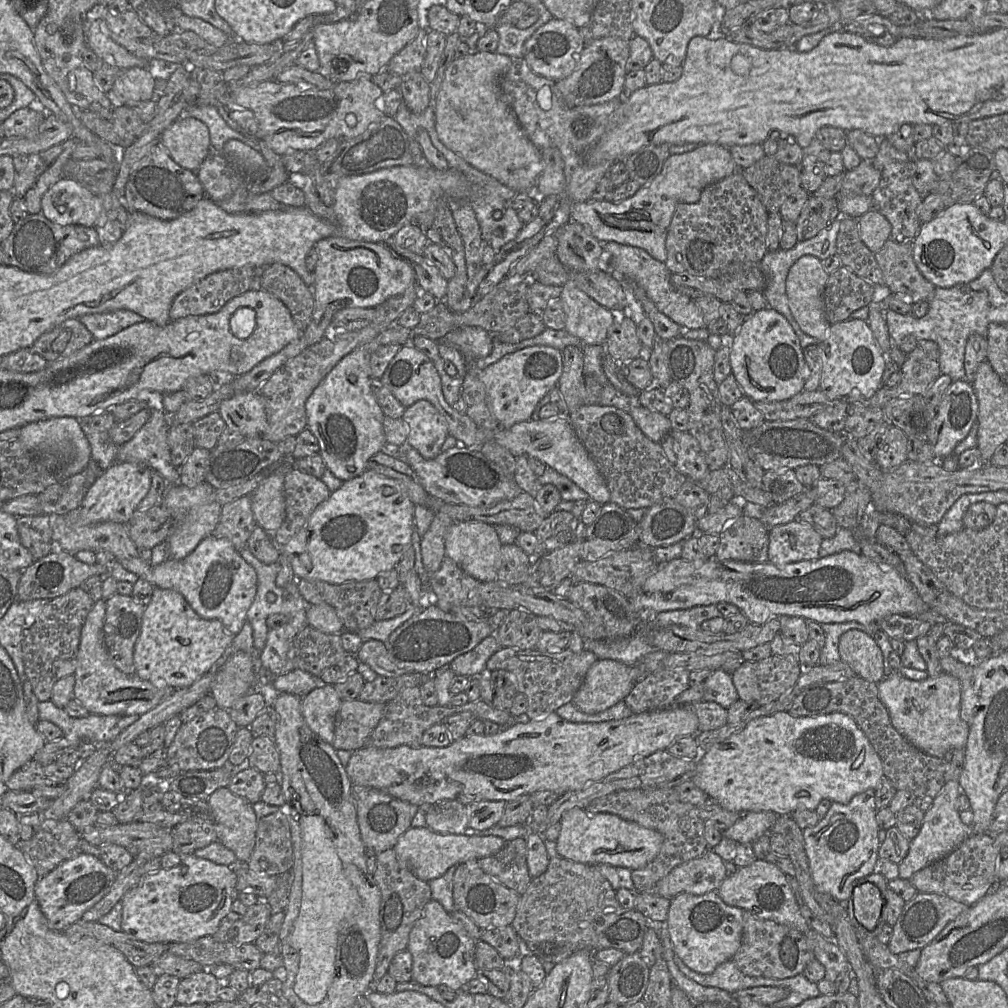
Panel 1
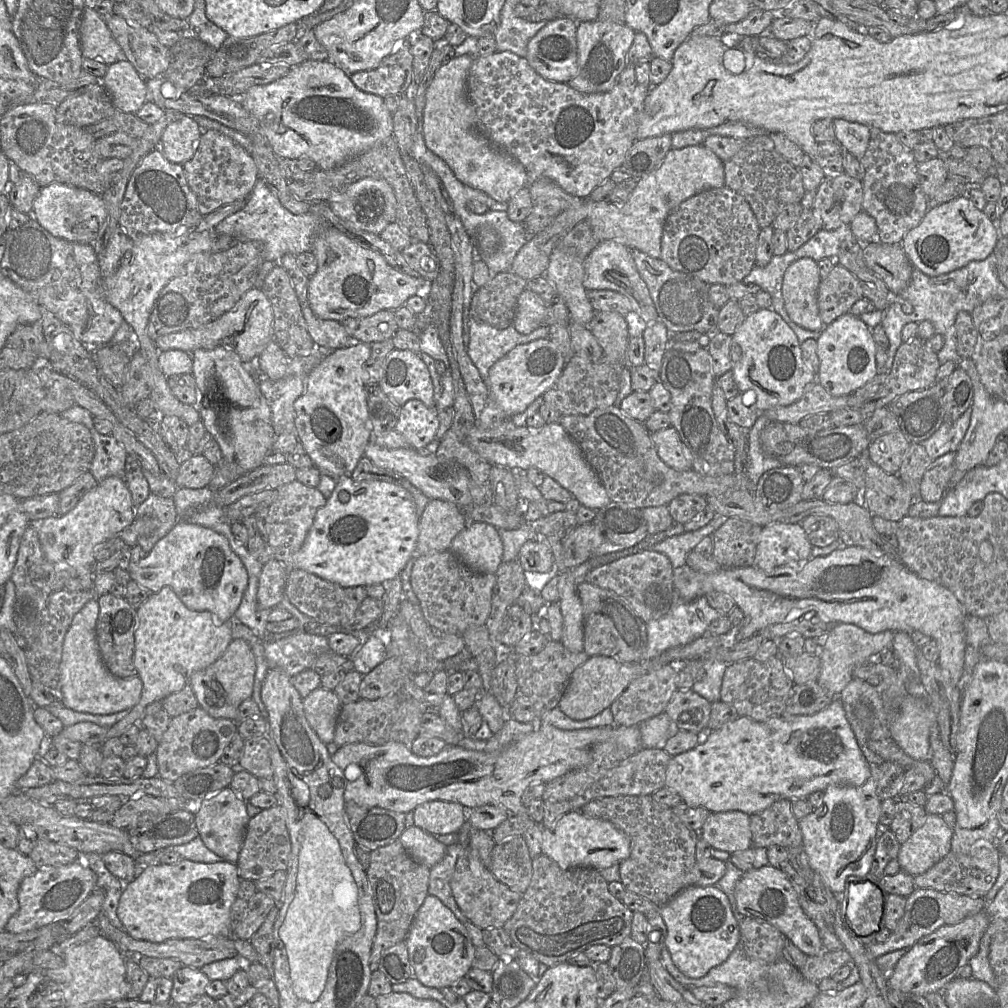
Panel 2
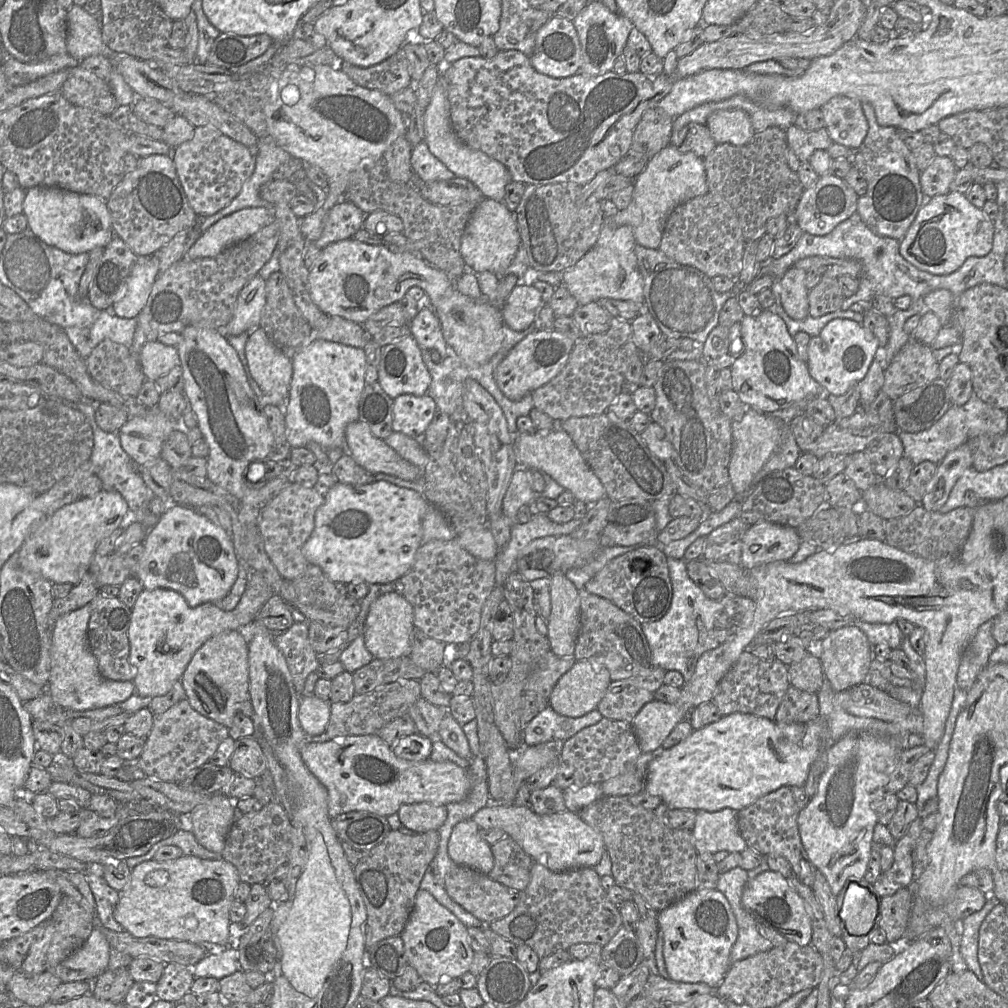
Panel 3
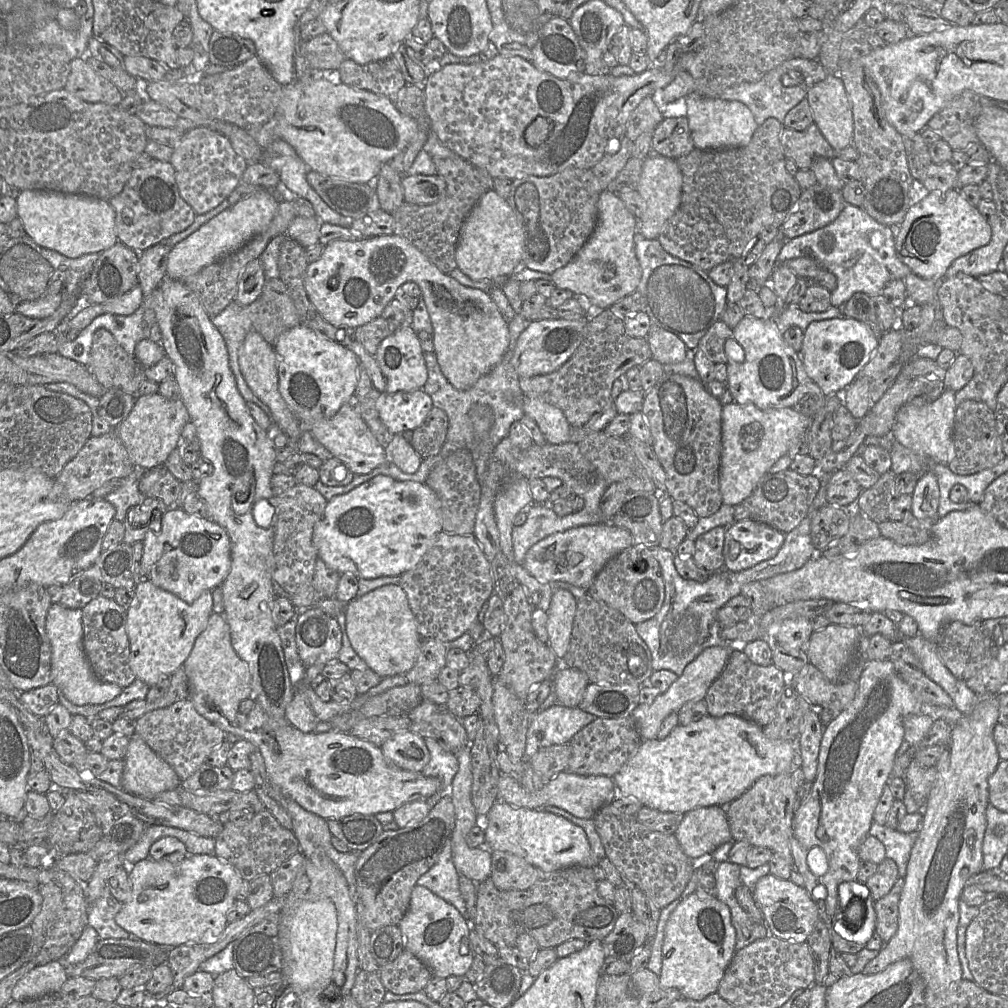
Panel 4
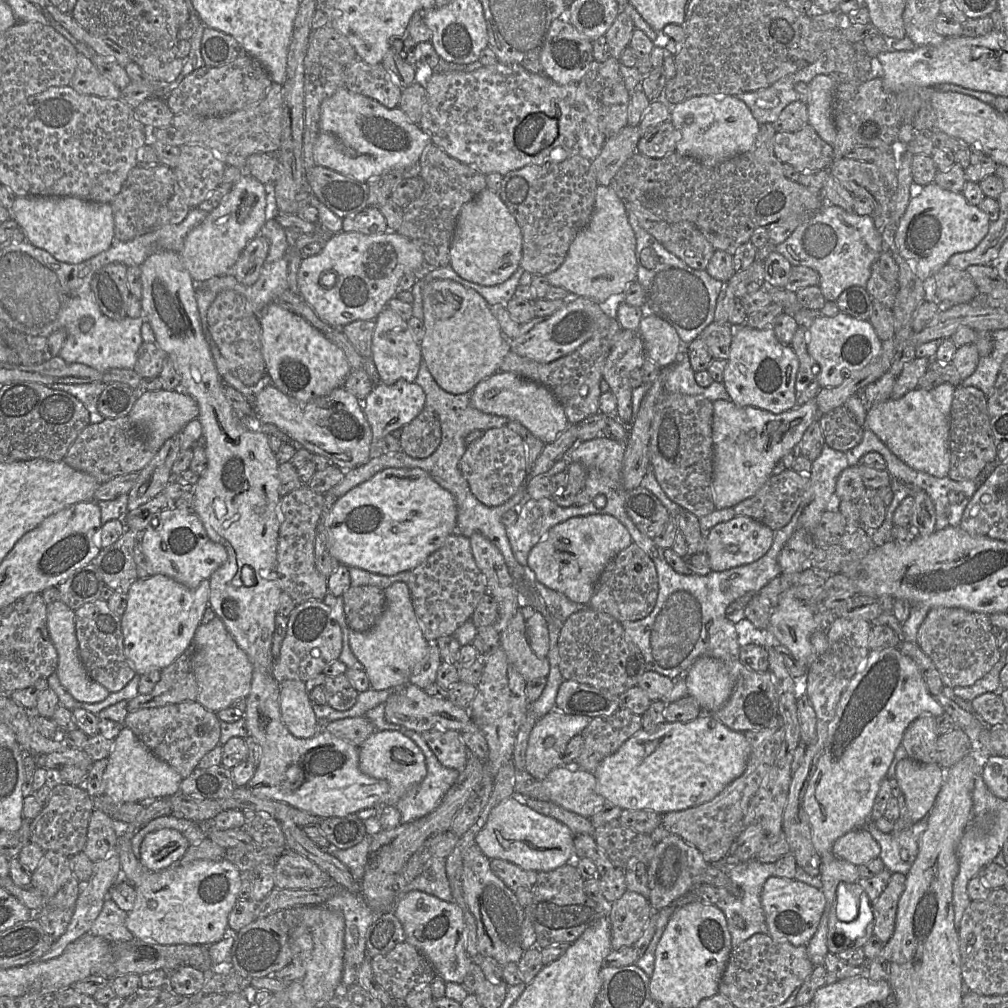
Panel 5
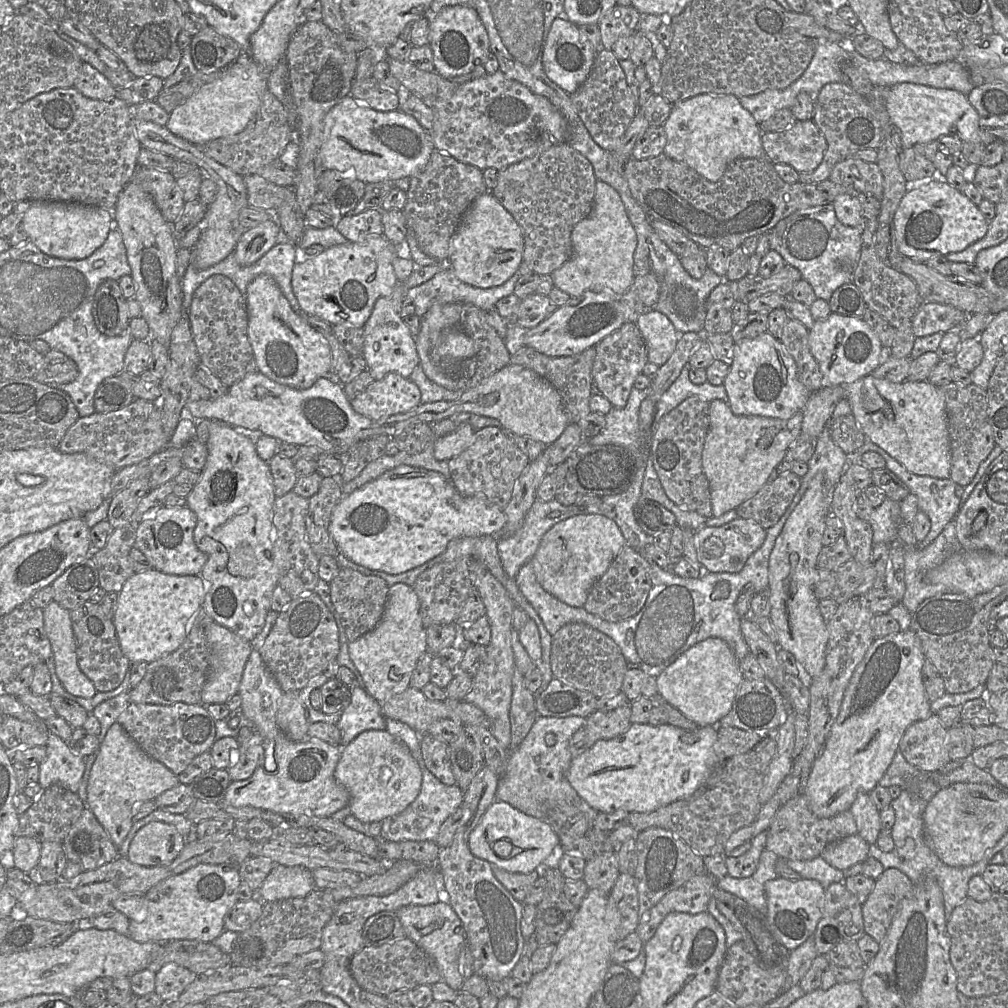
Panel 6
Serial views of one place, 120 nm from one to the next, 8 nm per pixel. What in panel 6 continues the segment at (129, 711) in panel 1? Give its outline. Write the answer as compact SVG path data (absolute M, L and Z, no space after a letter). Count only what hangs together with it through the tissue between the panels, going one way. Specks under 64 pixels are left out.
M52 600L43 609L43 615L56 674L63 687L74 696L93 697L98 691L79 667L70 611Z

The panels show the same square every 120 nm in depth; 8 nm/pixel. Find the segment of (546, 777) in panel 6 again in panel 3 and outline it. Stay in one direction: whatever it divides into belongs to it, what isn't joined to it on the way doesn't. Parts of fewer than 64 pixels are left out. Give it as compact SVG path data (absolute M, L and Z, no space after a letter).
M550 705L525 725L524 746L535 746L552 740L566 741L582 729L603 719L598 710L588 712L582 717L571 718L558 714Z

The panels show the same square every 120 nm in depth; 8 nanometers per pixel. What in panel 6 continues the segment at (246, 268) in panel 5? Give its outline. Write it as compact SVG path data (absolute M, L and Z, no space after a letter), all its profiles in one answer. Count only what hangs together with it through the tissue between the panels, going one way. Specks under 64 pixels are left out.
M267 220L245 231L234 250L238 263L249 266L257 262L279 242L280 230L278 223Z

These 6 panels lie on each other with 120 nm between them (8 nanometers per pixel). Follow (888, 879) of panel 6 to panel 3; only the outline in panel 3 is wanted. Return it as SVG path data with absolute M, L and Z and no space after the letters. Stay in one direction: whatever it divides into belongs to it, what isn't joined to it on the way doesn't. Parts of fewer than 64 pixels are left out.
M908 887L899 889L891 896L880 898L879 928L885 932L886 942L895 943L904 936L911 908L912 894Z

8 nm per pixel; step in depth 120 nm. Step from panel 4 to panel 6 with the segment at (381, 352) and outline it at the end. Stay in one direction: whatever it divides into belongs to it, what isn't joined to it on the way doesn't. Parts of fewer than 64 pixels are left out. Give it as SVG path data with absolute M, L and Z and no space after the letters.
M449 262L416 266L412 274L403 282L398 282L390 296L376 300L371 315L364 325L363 357L374 380L381 380L389 373L397 373L410 378L413 370L420 363L416 339L400 315L402 301L407 296L406 290L431 279L436 273L449 266Z

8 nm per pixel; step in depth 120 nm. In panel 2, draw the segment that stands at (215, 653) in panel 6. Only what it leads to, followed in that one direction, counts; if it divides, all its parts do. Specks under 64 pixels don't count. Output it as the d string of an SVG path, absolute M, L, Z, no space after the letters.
M233 639L218 660L192 675L189 684L197 697L199 707L209 715L235 720L239 705L252 697L255 673L255 657L249 644L243 639Z

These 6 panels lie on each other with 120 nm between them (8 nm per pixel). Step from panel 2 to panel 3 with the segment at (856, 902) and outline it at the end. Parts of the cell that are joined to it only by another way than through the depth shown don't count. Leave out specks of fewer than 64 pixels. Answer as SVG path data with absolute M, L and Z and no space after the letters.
M864 879L849 882L845 886L844 899L839 910L841 928L854 936L863 936L870 932L879 913L881 897L866 887L873 887L873 884Z

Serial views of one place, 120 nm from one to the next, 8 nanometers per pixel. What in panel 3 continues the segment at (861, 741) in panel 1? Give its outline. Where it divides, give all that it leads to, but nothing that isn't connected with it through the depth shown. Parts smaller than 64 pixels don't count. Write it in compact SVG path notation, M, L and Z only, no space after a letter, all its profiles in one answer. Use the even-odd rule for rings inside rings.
M847 625L831 630L820 642L819 657L824 677L835 692L840 692L858 685L868 678L872 661L872 647L866 635L855 625ZM735 712L694 730L672 748L659 750L648 766L644 791L660 797L670 808L708 812L731 808L738 812L782 786L804 786L811 765L832 742L827 722L821 717L806 723L779 724L764 717Z

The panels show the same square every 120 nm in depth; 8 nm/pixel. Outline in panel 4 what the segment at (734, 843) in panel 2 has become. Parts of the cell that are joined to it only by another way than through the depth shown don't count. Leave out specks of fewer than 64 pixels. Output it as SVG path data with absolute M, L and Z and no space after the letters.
M719 805L684 813L674 835L683 852L691 859L711 854L719 845L733 840L726 809Z

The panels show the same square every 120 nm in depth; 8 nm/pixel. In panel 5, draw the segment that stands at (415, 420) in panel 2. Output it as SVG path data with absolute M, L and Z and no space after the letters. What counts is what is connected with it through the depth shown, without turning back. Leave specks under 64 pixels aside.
M398 380L394 384L376 383L362 402L363 412L372 430L370 458L383 454L381 442L384 437L393 431L402 429L416 418L425 407L426 394L416 382Z

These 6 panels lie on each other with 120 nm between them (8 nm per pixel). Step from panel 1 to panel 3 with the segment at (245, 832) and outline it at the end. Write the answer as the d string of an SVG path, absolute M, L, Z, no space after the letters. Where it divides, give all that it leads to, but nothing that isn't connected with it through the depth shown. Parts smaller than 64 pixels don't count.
M219 792L212 795L207 802L196 806L190 812L190 814L179 814L179 815L188 815L191 831L193 832L196 840L201 846L203 846L207 850L210 850L220 855L224 849L225 841L229 833L229 830L232 824L235 822L234 809L235 809L234 801L226 794Z

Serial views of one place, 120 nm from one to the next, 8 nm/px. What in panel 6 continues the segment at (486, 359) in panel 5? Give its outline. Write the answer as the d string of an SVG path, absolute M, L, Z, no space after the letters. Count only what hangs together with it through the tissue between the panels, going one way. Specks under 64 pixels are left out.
M435 303L421 317L421 329L415 337L417 352L425 375L434 383L451 391L458 390L458 371L465 360L476 353L474 341L459 328L464 303Z

